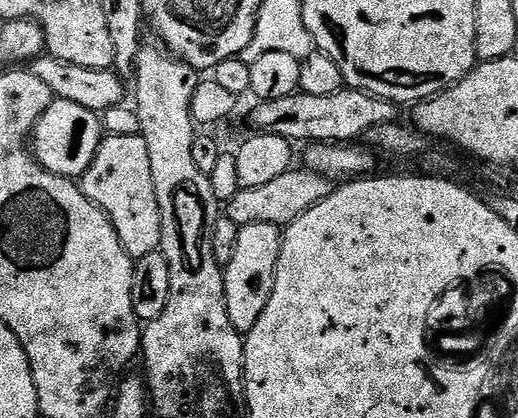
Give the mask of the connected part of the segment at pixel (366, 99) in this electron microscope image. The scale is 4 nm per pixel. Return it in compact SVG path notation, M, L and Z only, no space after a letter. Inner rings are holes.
M344 87L335 94L315 96L296 91L292 96L279 98L256 105L258 108L250 114L249 120L257 132L274 132L290 142L305 140L315 144L343 144L357 142L367 130L375 126L392 124L398 119L398 105L381 96L369 92L360 92L358 88Z

